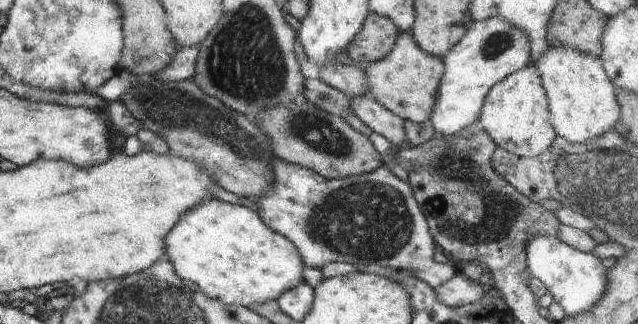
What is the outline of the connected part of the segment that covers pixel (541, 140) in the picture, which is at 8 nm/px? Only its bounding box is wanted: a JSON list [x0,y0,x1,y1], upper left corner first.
[479,63,555,157]

